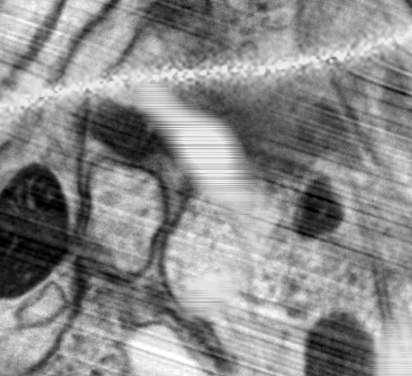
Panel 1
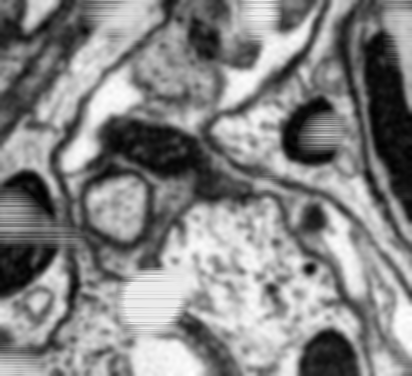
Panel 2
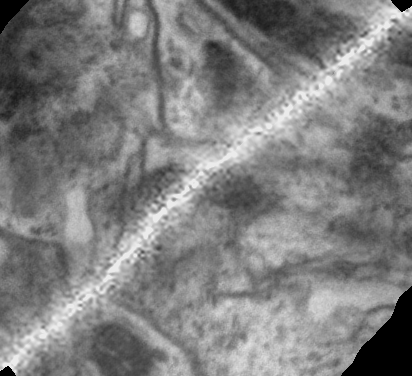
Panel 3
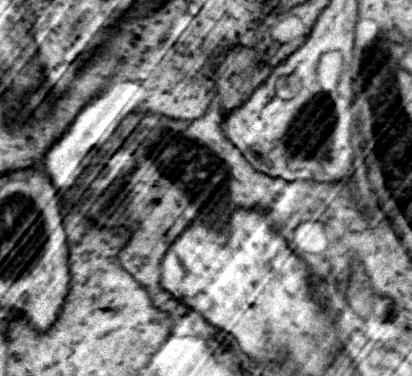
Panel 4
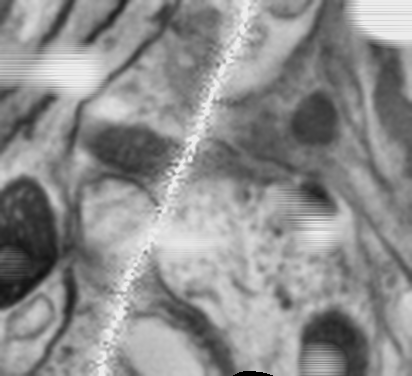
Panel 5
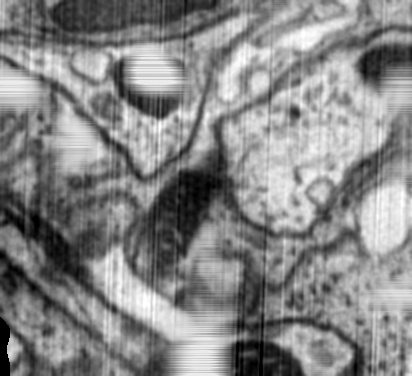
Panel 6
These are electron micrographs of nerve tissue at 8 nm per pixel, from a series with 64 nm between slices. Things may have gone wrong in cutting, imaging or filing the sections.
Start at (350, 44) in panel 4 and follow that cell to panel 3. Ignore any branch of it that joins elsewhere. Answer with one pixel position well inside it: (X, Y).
(216, 80)

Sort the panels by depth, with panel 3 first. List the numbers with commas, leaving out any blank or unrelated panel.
3, 4, 6, 2, 5, 1

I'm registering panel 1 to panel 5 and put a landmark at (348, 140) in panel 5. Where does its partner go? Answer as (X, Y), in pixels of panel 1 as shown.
(353, 148)

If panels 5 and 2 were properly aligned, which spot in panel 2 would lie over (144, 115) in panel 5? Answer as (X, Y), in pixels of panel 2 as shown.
(147, 105)

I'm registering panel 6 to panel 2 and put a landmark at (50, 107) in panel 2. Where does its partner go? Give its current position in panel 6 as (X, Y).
(125, 344)

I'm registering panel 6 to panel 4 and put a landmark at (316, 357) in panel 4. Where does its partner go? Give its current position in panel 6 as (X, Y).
(375, 78)

